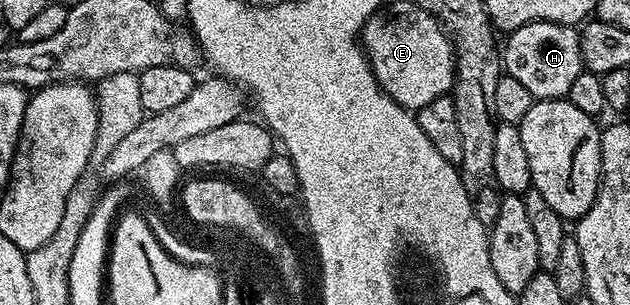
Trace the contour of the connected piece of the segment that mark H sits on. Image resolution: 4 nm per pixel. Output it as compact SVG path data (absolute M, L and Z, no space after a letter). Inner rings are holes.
M538 20L529 22L521 26L517 31L510 33L506 37L507 45L504 43L501 48L501 64L505 69L506 75L517 78L525 90L535 100L557 100L566 97L569 86L573 86L577 74L585 71L583 59L581 58L581 46L579 45L579 33L570 24L554 24Z

